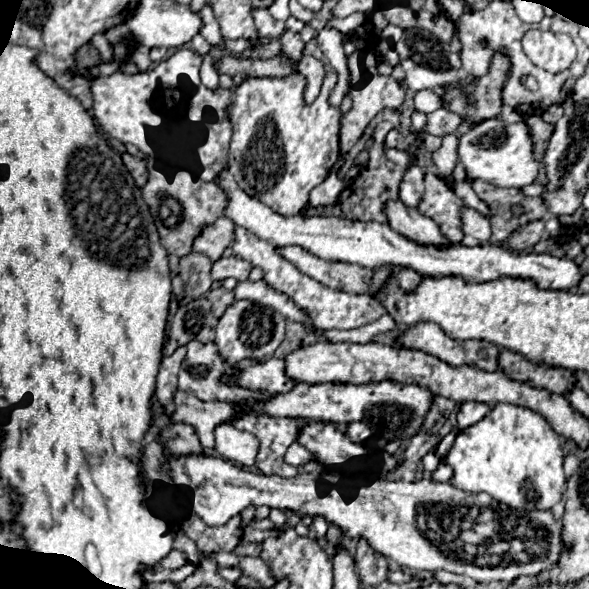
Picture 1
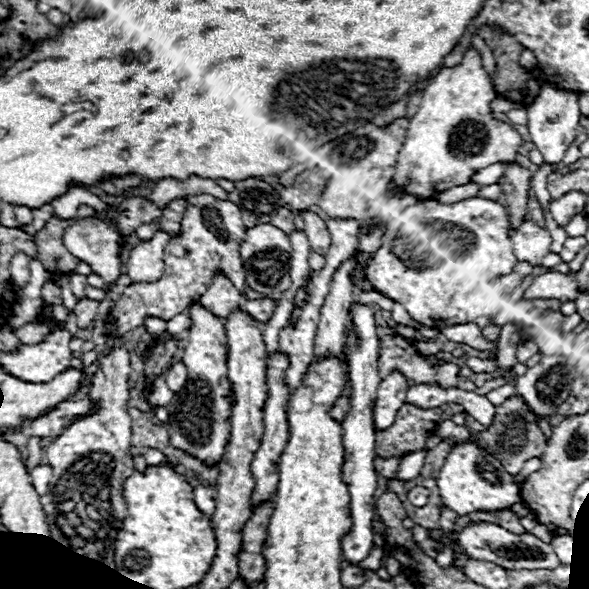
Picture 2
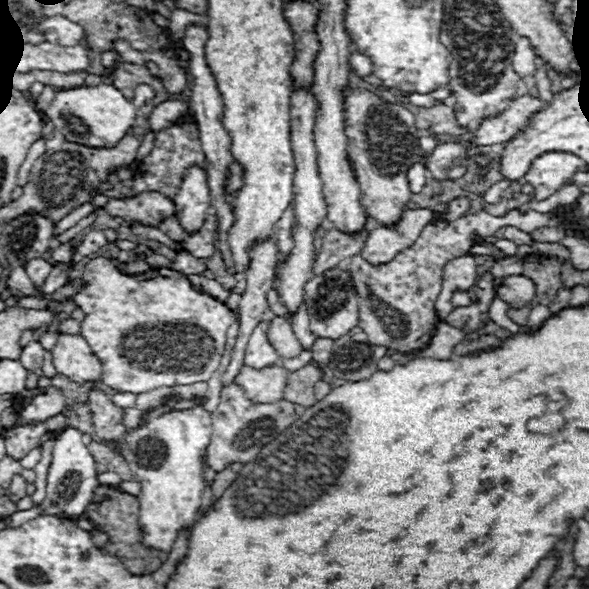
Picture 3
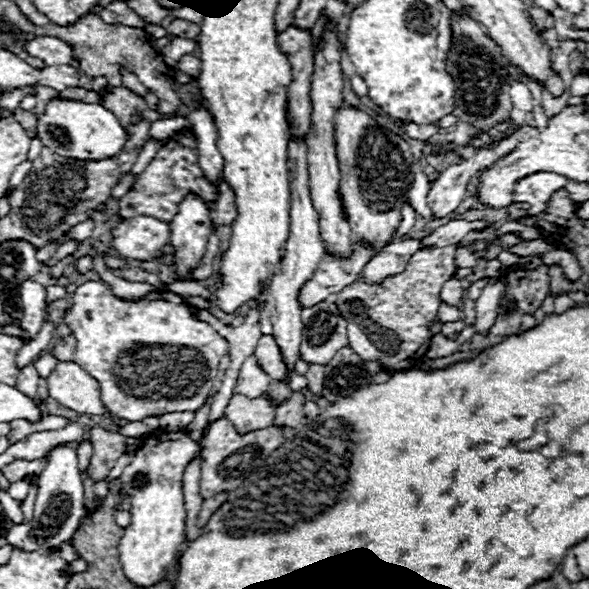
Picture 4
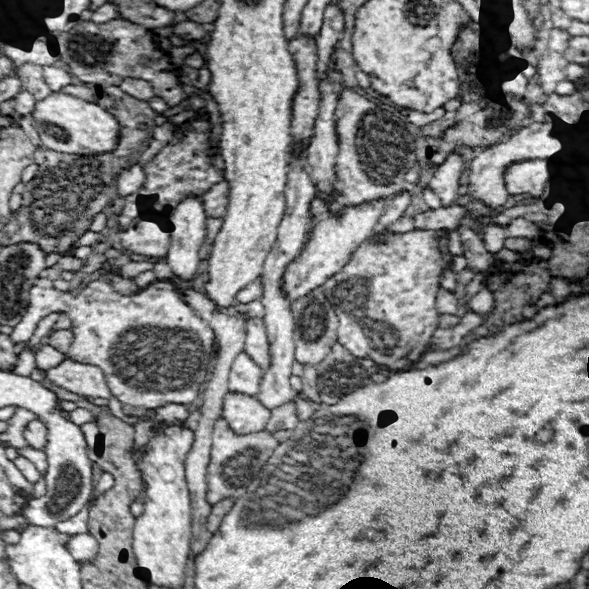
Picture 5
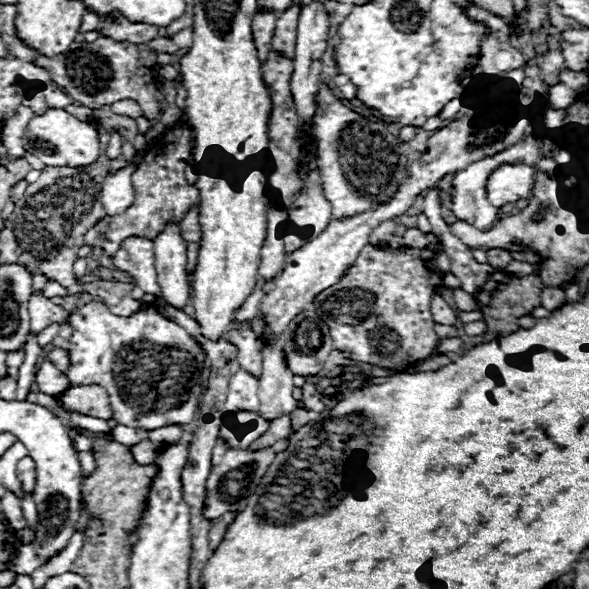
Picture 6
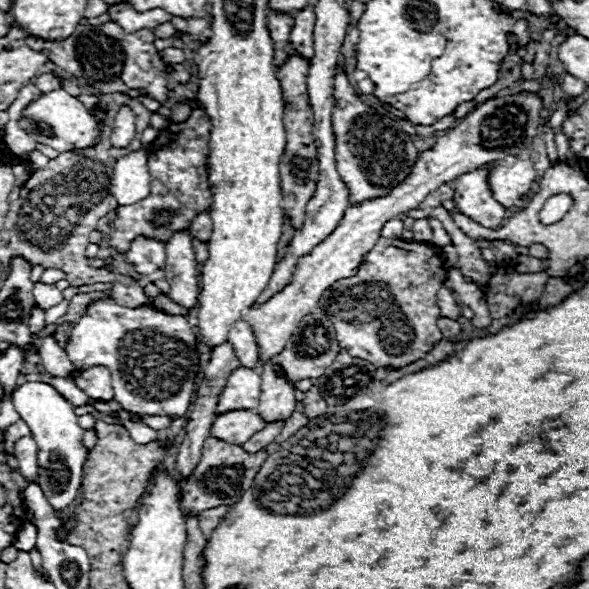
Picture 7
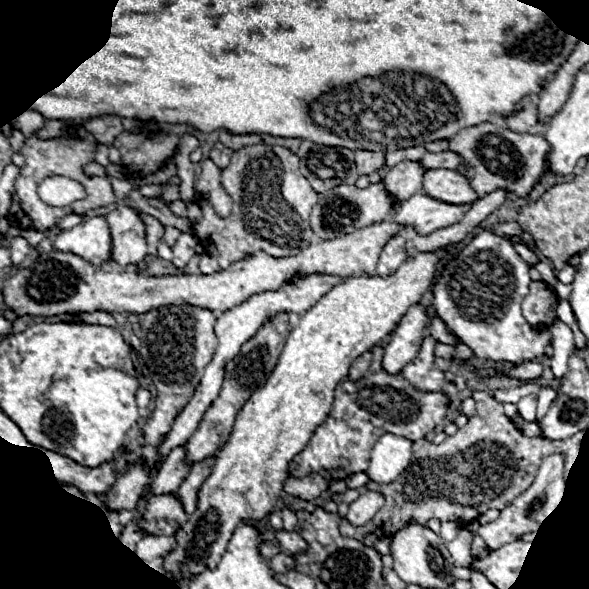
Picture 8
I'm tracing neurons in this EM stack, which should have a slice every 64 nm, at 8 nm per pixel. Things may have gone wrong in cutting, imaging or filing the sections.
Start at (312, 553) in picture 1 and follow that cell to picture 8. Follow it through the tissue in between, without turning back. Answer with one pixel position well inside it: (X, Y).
(90, 239)

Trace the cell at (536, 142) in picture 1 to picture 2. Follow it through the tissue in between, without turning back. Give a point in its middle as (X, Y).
(506, 517)

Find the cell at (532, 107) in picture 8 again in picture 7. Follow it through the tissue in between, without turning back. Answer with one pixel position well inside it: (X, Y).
(210, 520)

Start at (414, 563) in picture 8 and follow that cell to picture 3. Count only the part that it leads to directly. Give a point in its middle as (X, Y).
(98, 117)

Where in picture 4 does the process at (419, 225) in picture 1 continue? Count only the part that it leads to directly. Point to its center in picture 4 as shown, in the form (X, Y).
(190, 229)

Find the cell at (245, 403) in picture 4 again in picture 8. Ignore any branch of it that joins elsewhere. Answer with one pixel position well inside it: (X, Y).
(447, 184)

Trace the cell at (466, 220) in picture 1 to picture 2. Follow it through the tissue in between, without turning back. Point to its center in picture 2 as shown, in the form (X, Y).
(387, 466)

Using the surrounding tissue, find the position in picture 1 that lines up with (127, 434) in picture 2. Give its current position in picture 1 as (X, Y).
(401, 485)

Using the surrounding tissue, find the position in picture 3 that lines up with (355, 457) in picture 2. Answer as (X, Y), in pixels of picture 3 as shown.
(217, 123)

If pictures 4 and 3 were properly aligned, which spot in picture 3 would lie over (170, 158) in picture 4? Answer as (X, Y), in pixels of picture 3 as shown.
(174, 138)

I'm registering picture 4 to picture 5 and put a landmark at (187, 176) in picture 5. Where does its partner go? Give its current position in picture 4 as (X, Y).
(184, 185)

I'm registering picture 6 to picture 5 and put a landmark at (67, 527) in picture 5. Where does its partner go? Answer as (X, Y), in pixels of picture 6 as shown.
(53, 571)

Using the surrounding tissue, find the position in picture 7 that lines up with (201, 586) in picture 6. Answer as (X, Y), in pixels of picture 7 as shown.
(194, 570)

